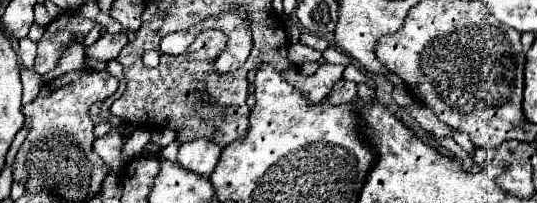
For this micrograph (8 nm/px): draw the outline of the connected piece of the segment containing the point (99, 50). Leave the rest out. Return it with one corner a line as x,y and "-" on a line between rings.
105,34
101,36
91,48
85,48
85,56
91,56
99,62
107,62
113,56
119,56
121,48
127,44
127,36
119,36
119,34

